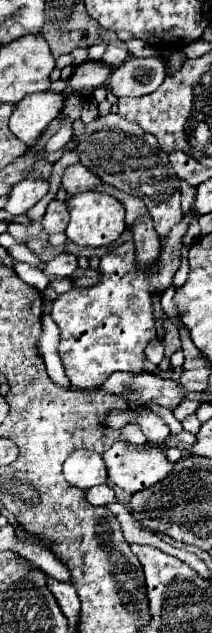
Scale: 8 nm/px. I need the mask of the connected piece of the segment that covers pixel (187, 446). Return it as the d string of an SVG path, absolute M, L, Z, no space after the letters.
M182 431L182 433L178 433L178 435L170 435L170 437L164 441L164 445L166 445L166 447L178 447L178 449L182 449L184 453L190 453L194 441L196 441L196 435L188 433L188 431Z

